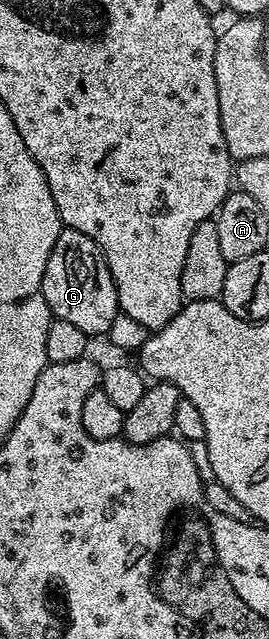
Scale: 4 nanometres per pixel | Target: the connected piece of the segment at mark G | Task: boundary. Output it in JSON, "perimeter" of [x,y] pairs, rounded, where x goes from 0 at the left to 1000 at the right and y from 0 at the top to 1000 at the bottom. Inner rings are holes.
{"perimeter":[[[227,357],[204,382],[182,388],[171,423],[152,430],[152,460],[204,498],[253,502],[331,527],[390,526],[442,493],[435,449],[364,383],[290,360]]]}

